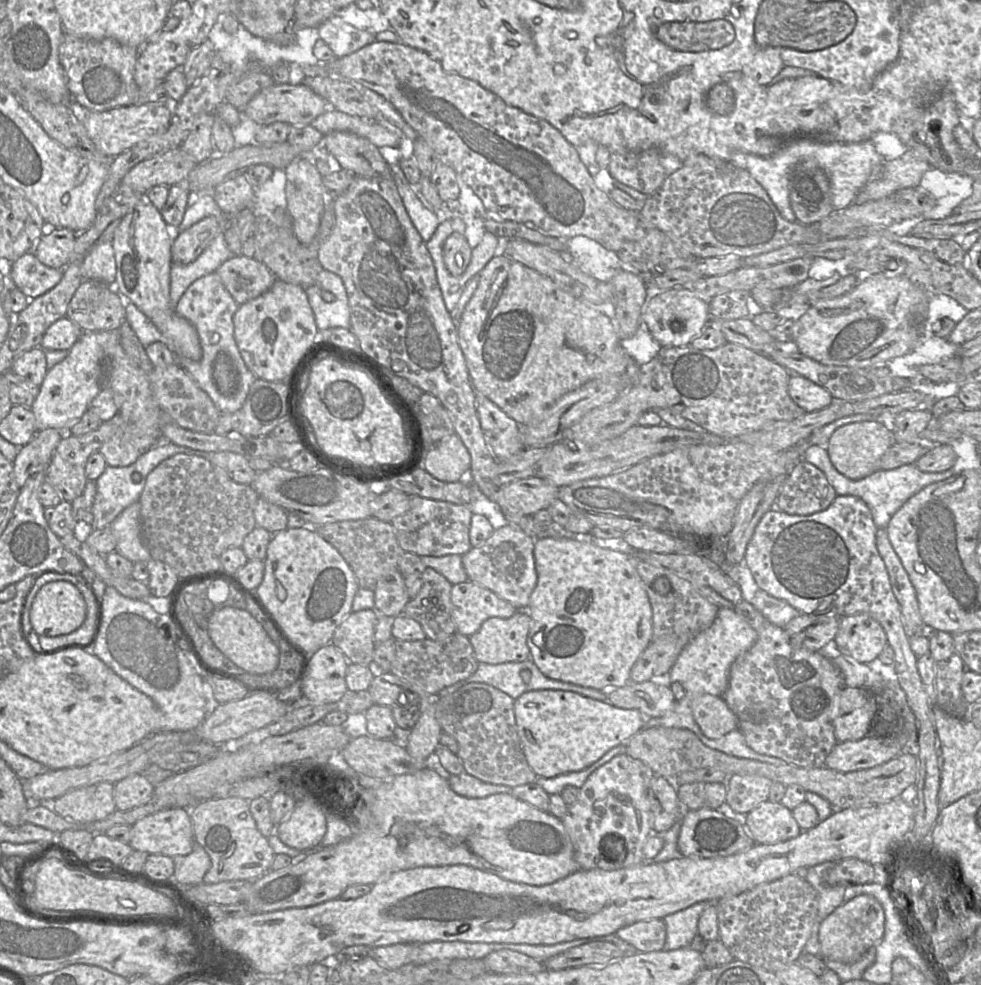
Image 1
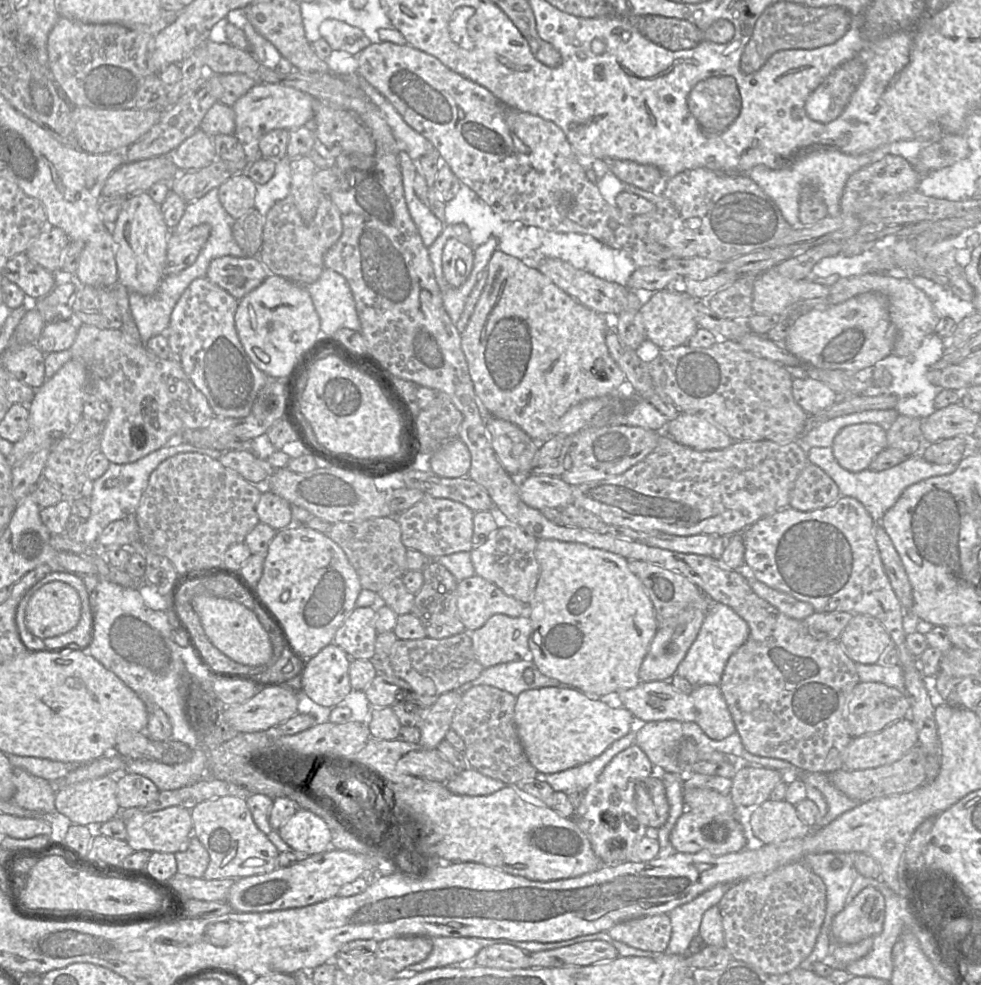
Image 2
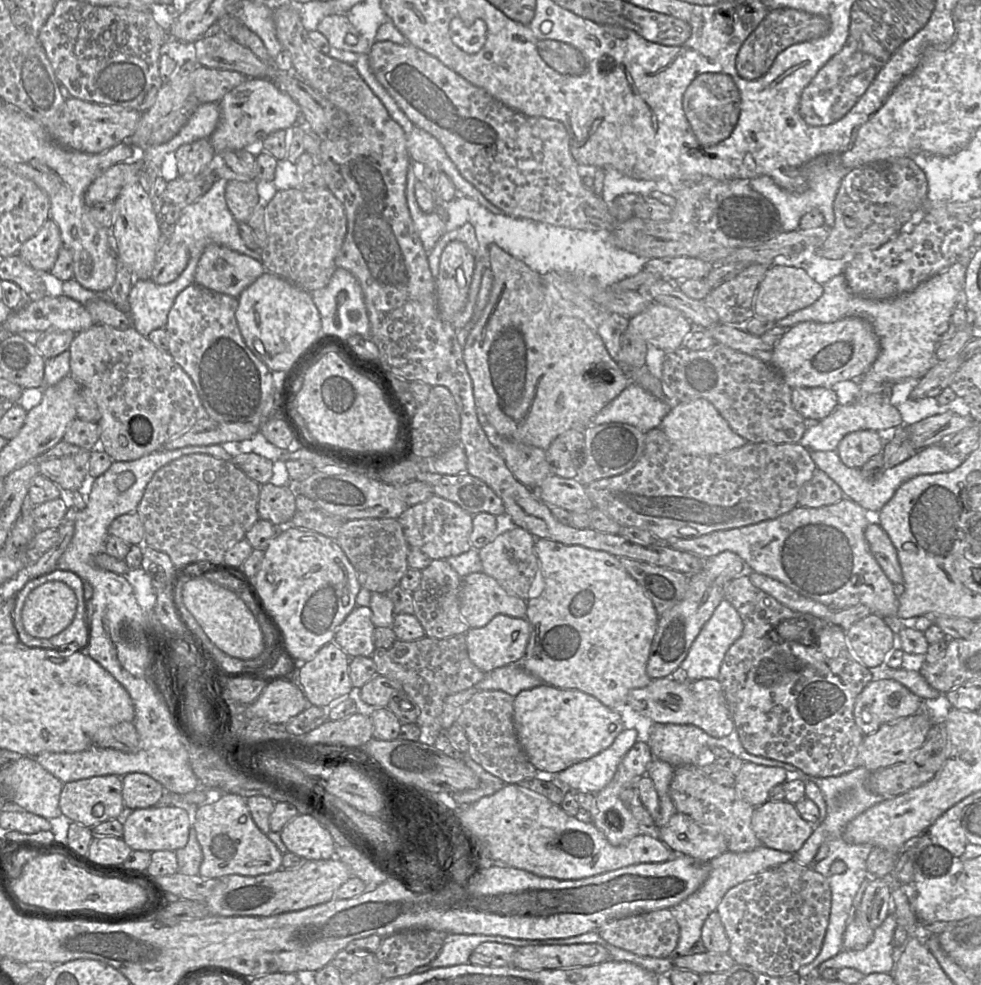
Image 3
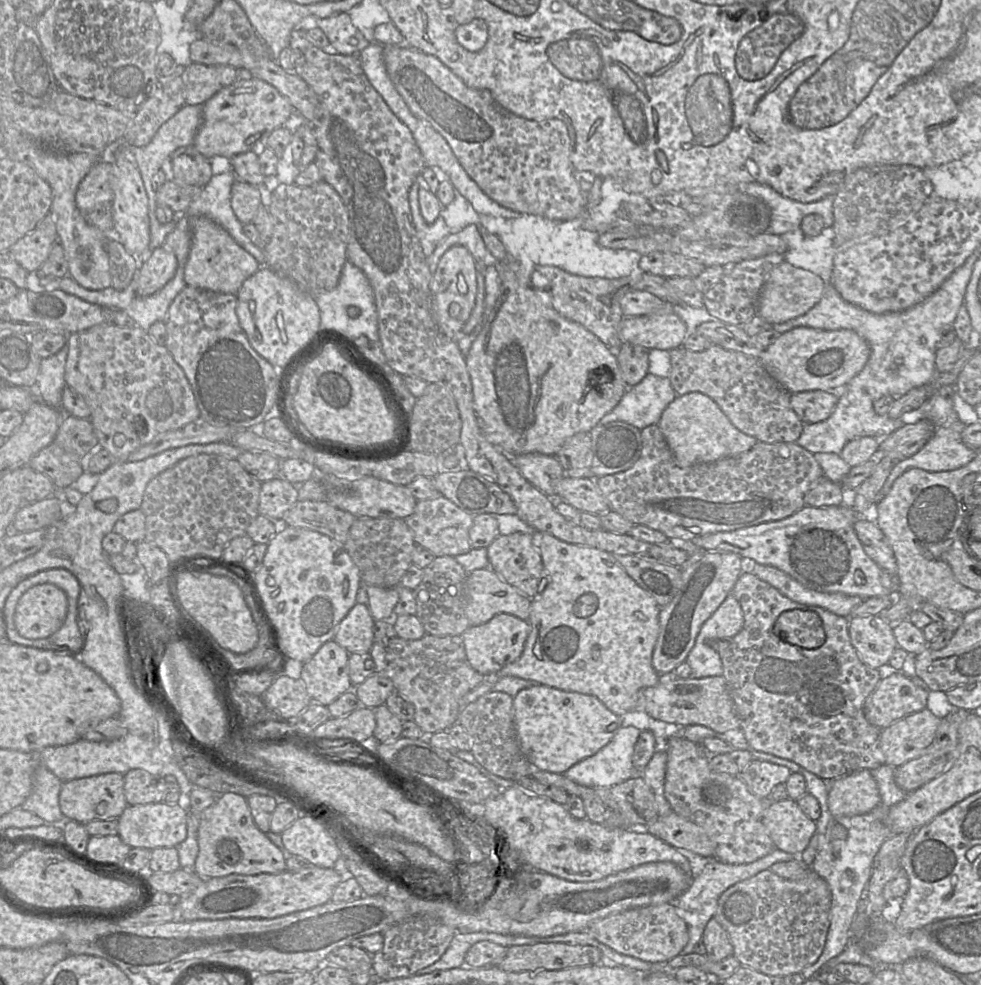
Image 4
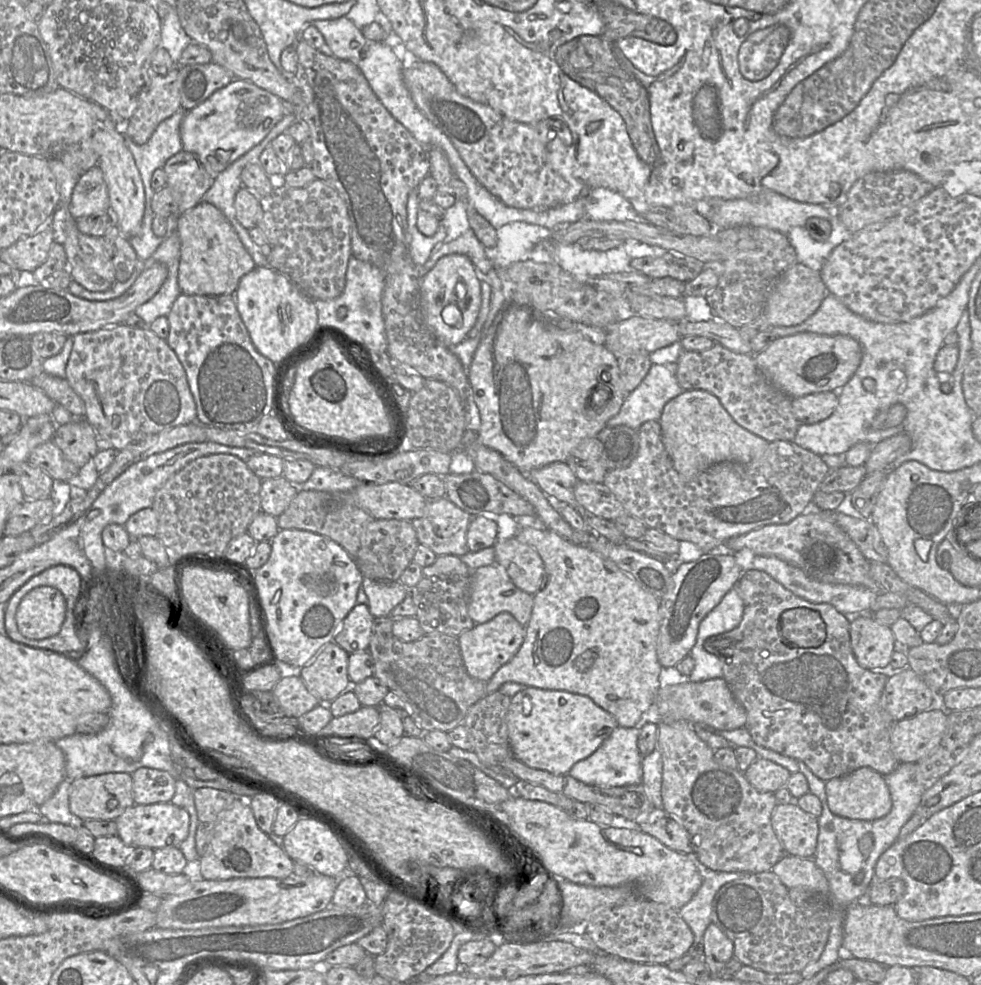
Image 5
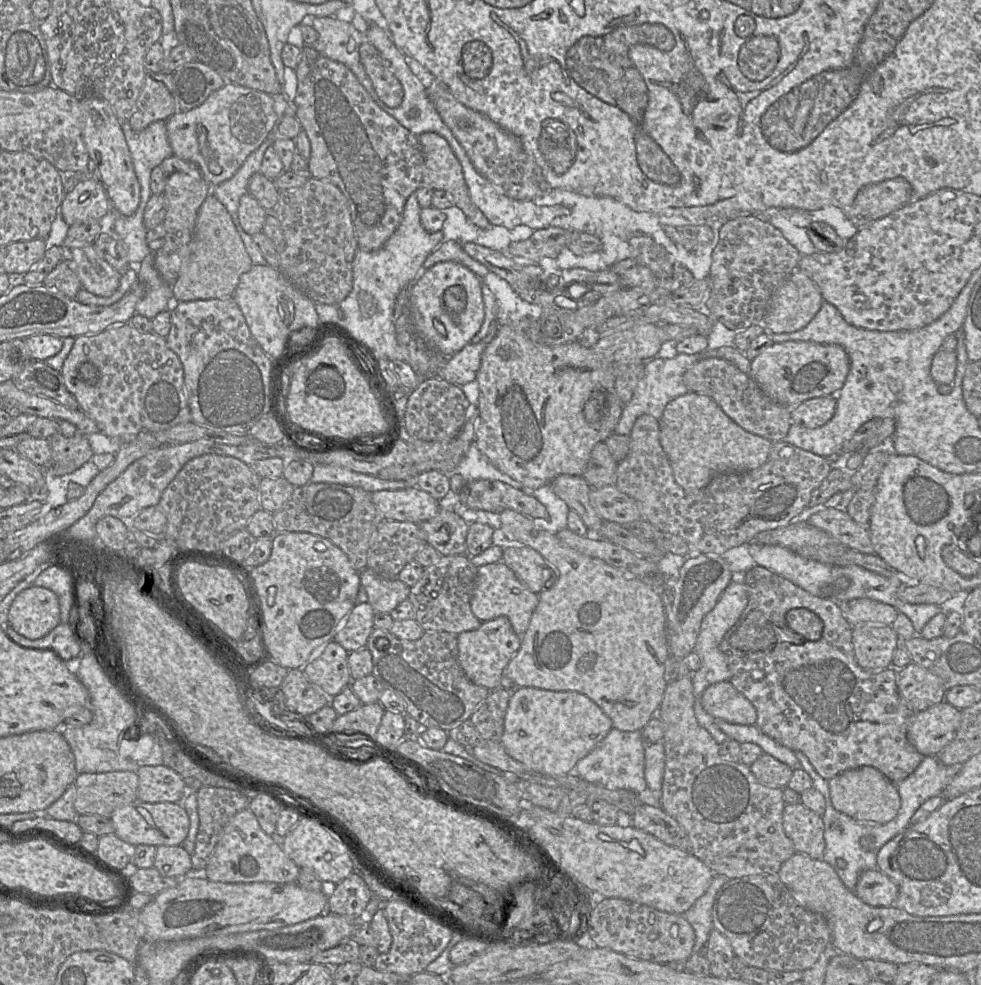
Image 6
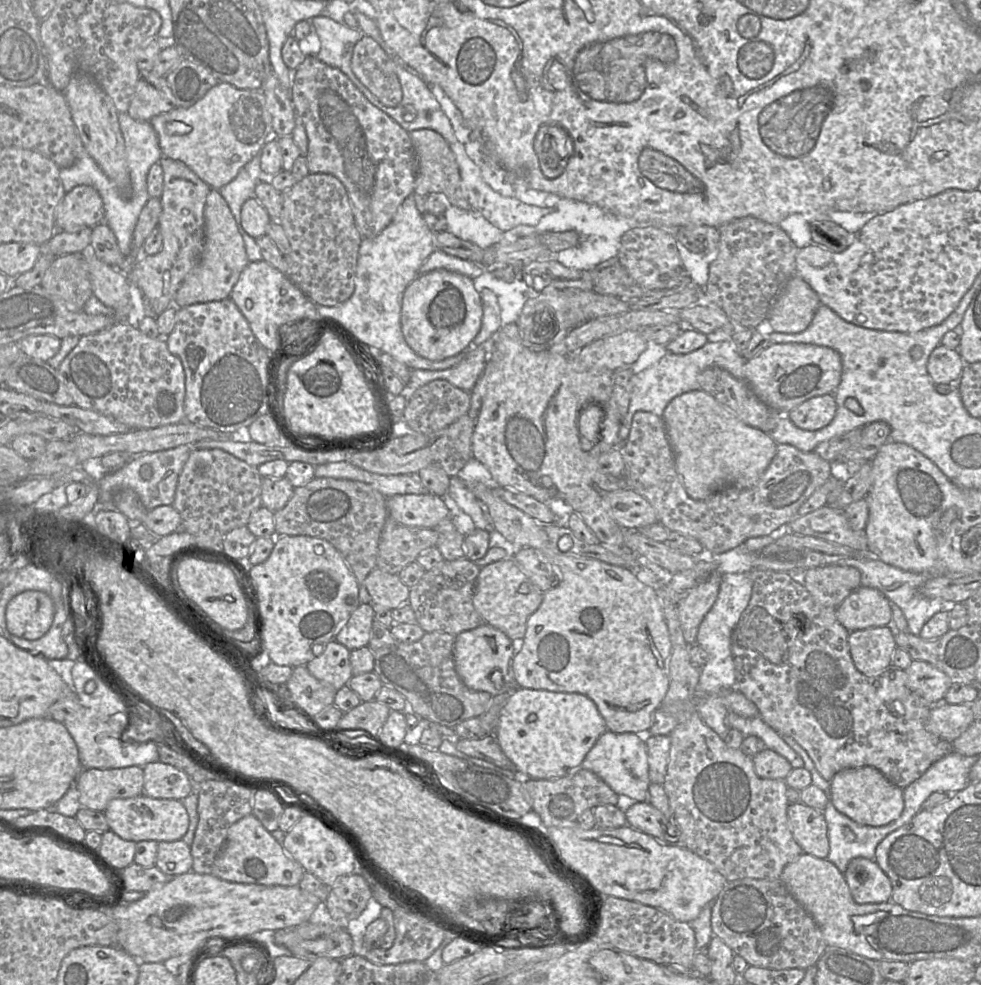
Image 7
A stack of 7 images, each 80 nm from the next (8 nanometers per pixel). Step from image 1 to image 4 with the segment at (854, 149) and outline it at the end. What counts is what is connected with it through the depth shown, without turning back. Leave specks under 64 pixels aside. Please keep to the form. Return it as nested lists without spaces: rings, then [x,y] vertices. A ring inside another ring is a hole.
[[[747,183],[739,188],[751,196],[757,197],[771,209],[771,223],[767,233],[782,236],[800,228],[800,223],[806,215],[819,214],[824,219],[826,227],[833,226],[833,203],[835,196],[829,195],[821,200],[803,203],[782,196],[772,187],[760,183]]]

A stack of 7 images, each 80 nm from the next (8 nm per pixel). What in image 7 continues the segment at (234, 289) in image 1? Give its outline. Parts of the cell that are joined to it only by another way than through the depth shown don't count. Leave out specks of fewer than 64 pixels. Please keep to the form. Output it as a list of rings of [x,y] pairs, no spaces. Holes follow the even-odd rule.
[[[211,189],[207,196],[204,219],[204,249],[199,262],[187,274],[174,296],[173,305],[177,308],[229,298],[241,272],[250,262],[234,216],[217,189]]]

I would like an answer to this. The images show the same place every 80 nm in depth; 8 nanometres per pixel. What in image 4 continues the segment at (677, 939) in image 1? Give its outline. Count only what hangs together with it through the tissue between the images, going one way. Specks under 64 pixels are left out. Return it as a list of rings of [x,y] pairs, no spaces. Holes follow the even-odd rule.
[[[775,848],[768,855],[748,864],[727,864],[714,857],[706,858],[708,862],[699,872],[698,876],[694,877],[687,890],[673,901],[675,912],[686,923],[689,933],[689,941],[681,951],[681,955],[695,953],[693,949],[702,939],[706,924],[714,916],[718,899],[724,891],[740,881],[751,878],[759,872],[769,869],[775,863],[790,861],[795,856]]]

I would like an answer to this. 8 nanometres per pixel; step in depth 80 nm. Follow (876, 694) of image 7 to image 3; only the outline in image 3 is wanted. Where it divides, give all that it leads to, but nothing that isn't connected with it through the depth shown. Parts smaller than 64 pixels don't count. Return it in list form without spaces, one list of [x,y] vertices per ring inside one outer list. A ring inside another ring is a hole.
[[[739,576],[729,581],[724,588],[724,599],[730,602],[738,611],[743,621],[744,628],[742,635],[727,650],[717,679],[721,684],[730,715],[744,749],[752,755],[791,764],[810,777],[824,778],[839,776],[860,767],[858,766],[858,750],[863,741],[864,734],[854,720],[853,708],[857,696],[863,688],[873,680],[873,674],[872,671],[864,666],[854,655],[848,643],[846,631],[812,614],[791,610],[771,595],[754,586],[748,576]],[[791,618],[808,622],[815,637],[815,643],[812,646],[804,646],[798,642],[787,641],[778,635],[776,631],[777,626],[782,621]]]

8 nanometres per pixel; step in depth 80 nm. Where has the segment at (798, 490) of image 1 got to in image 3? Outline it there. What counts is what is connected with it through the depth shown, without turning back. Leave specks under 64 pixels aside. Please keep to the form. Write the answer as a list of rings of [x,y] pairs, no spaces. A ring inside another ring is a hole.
[[[817,468],[812,478],[800,488],[798,506],[817,508],[835,504],[843,498],[839,485]]]

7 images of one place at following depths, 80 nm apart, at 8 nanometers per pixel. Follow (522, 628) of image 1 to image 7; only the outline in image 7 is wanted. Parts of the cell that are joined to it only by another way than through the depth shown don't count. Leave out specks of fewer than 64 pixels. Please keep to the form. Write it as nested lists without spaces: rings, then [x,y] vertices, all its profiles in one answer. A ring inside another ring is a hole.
[[[484,623],[455,636],[455,669],[463,683],[471,690],[485,691],[496,696],[506,690],[506,673],[515,655],[513,641],[501,630]]]

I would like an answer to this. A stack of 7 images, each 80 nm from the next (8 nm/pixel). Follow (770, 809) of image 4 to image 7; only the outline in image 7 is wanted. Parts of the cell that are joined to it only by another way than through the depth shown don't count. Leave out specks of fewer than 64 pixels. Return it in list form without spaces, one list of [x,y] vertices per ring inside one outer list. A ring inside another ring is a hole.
[[[797,802],[789,804],[787,818],[792,836],[803,853],[826,859],[829,841],[823,812]]]

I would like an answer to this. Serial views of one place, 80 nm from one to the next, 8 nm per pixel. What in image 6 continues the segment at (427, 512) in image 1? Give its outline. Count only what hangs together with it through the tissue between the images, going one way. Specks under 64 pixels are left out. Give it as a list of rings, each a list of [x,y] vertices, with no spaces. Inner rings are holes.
[[[441,508],[435,517],[419,525],[426,534],[427,543],[441,556],[466,554],[470,525],[457,513]]]

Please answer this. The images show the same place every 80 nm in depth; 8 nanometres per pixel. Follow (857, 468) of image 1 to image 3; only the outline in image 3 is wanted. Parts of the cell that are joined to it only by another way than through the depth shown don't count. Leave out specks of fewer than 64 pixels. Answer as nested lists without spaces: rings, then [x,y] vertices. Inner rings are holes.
[[[859,430],[847,434],[839,443],[837,453],[848,467],[861,469],[872,457],[881,455],[886,434],[875,430]]]

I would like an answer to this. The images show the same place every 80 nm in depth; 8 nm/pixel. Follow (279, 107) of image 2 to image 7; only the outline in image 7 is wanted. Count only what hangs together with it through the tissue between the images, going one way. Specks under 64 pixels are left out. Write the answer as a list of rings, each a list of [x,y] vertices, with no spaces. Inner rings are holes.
[[[226,82],[213,86],[194,105],[176,107],[149,122],[158,135],[162,158],[184,163],[214,190],[230,183],[274,136],[272,116],[262,91],[238,89]]]

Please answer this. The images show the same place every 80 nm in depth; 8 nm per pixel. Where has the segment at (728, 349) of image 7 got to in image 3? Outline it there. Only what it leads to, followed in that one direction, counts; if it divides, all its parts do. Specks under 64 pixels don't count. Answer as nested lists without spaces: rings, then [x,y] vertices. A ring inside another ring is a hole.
[[[639,384],[629,385],[594,418],[593,424],[603,425],[617,422],[629,424],[644,434],[660,427],[671,406],[656,398]]]

